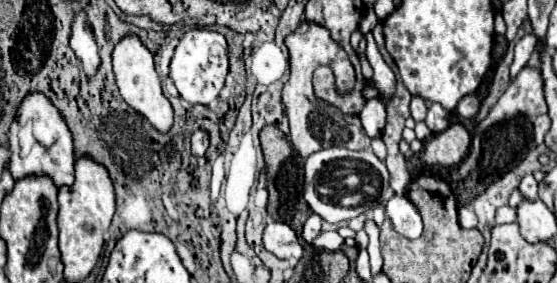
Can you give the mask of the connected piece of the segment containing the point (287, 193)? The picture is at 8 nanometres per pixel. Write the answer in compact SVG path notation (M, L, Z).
M267 125L265 129L261 129L259 139L261 139L263 157L265 157L265 163L267 163L267 191L269 191L267 213L269 213L275 221L283 221L283 223L291 225L293 231L299 235L305 219L311 215L311 213L309 213L309 207L305 205L305 201L303 201L303 197L301 197L303 161L301 161L301 159L293 159L293 157L295 157L295 151L289 147L287 137L285 137L275 125Z

